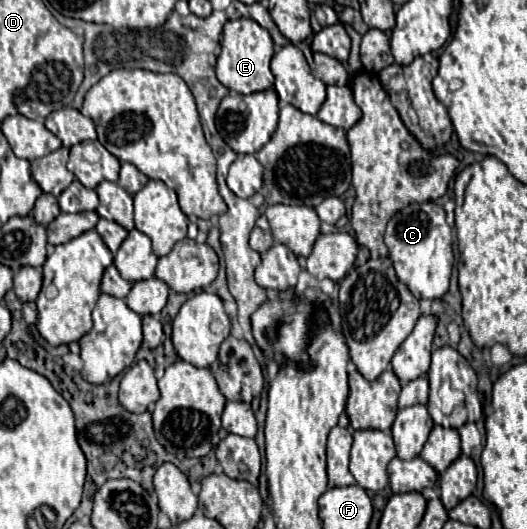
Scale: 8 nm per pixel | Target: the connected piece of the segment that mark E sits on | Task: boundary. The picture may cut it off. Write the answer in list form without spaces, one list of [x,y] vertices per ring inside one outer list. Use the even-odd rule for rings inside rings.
[[[238,18],[238,20],[226,22],[220,46],[222,46],[222,52],[218,56],[216,76],[228,90],[234,90],[238,94],[252,94],[252,92],[268,90],[274,84],[274,76],[270,72],[274,42],[268,30],[262,28],[258,22],[250,18]]]

